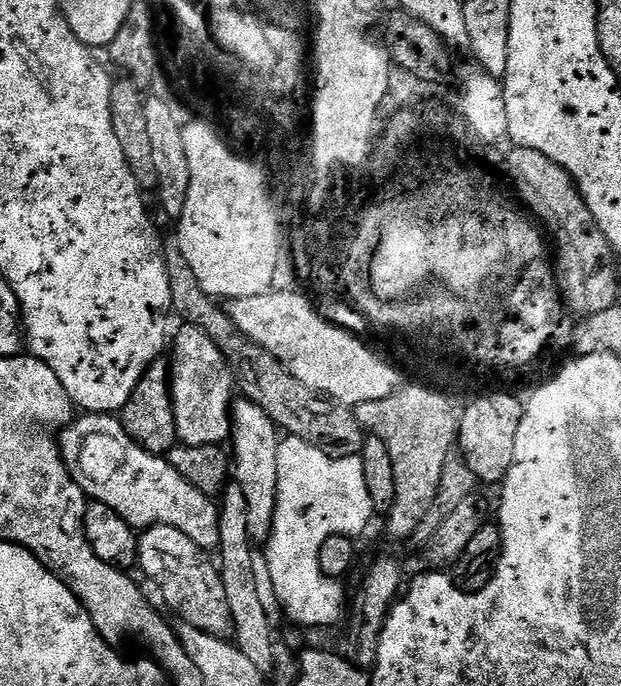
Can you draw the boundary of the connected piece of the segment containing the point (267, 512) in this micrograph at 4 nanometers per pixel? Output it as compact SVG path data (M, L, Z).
M247 398L233 403L230 452L234 457L234 482L246 497L248 528L253 542L267 541L272 535L274 510L278 506L278 450L281 439L278 426L260 404Z

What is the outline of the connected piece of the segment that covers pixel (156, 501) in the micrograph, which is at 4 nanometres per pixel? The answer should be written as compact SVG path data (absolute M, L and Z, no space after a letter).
M103 412L80 414L58 436L60 457L66 462L74 482L89 501L97 500L114 510L131 528L143 530L155 524L174 526L205 550L220 546L220 510L213 497L202 494L167 458L150 454L122 426L119 418Z

